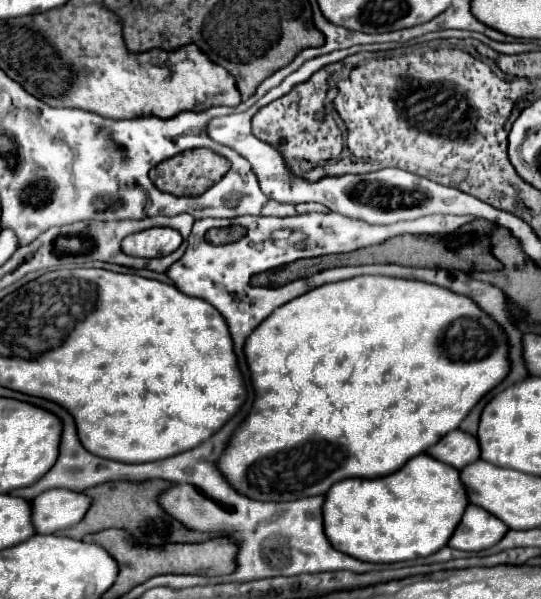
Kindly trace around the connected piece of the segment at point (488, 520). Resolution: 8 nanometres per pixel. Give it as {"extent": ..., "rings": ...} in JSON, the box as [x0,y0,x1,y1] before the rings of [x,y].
{"extent":[449,505,509,551],"rings":[[[469,505],[465,509],[459,527],[449,539],[449,547],[463,549],[463,551],[489,549],[497,545],[507,531],[509,527],[499,517],[493,517],[479,505]]]}

